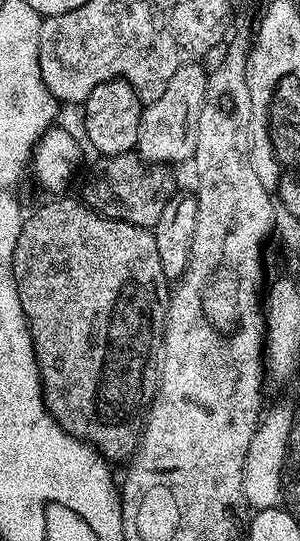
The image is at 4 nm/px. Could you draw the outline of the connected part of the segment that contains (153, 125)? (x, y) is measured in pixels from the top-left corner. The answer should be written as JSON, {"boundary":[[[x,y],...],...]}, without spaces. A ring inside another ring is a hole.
{"boundary":[[[200,62],[186,63],[173,73],[157,101],[148,104],[138,122],[136,152],[151,163],[176,165],[194,156],[197,143],[198,118],[205,101],[207,71]]]}

